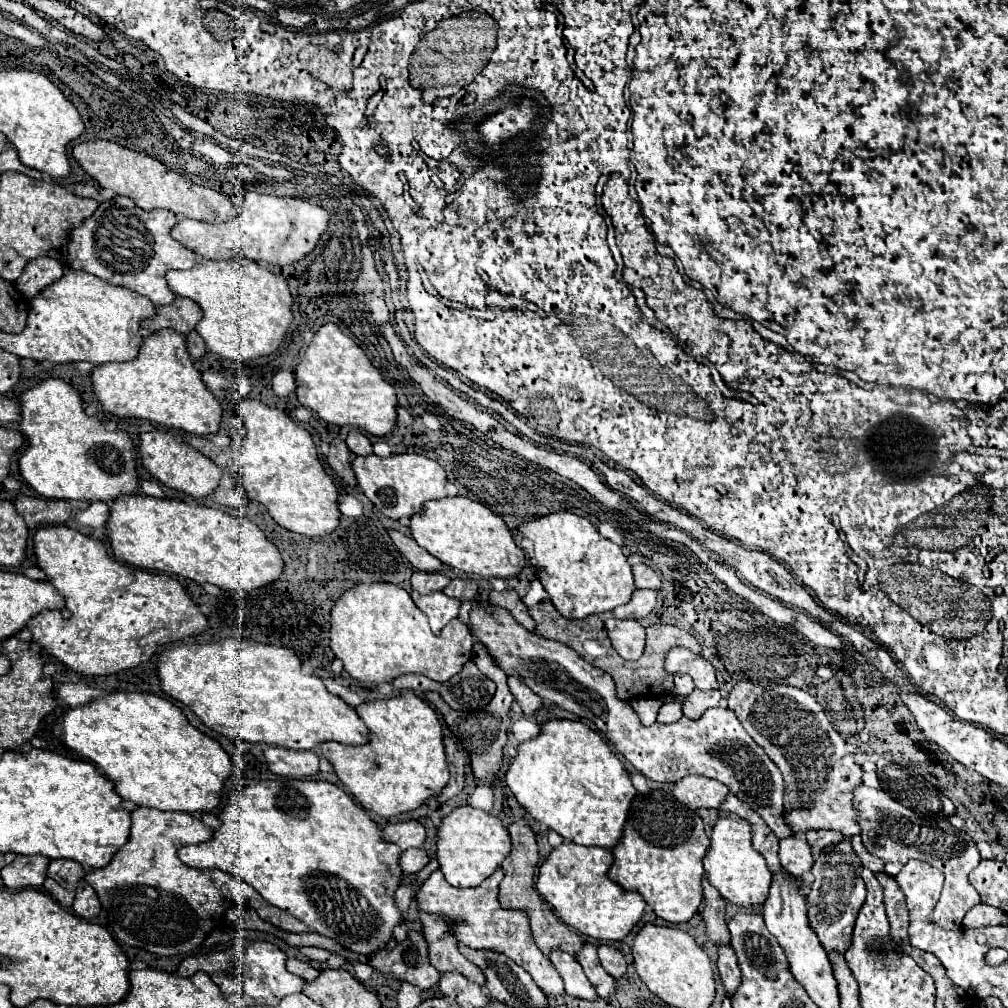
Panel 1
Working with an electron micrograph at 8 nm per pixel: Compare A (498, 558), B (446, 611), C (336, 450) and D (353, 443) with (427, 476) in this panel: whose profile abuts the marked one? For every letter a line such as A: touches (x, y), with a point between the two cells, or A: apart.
A: touches (426, 501)
B: apart
C: touches (353, 472)
D: touches (364, 455)

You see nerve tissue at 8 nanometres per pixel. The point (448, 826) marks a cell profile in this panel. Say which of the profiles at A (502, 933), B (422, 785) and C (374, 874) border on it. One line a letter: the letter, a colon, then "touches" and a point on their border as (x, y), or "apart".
A: touches (469, 886)
B: apart
C: apart

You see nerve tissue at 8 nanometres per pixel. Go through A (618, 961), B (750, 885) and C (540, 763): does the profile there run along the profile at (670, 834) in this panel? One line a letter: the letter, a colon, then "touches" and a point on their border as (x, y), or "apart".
A: apart
B: touches (703, 857)
C: touches (625, 821)

